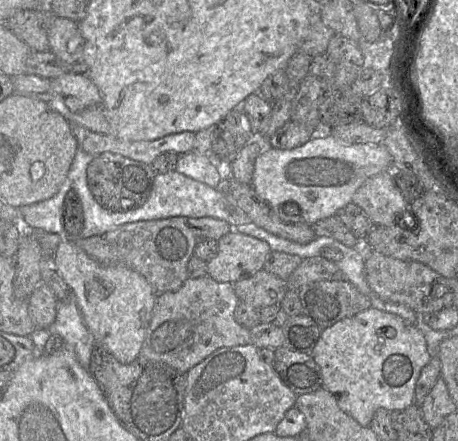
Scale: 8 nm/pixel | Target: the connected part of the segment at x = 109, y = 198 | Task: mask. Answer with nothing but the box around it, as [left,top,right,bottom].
[86,152,156,212]

